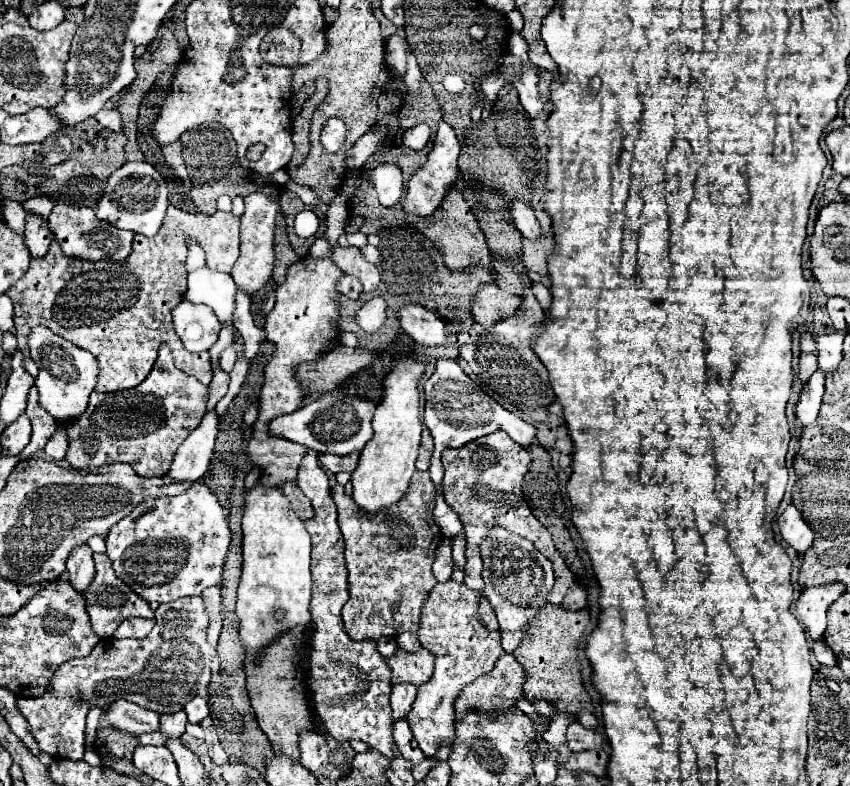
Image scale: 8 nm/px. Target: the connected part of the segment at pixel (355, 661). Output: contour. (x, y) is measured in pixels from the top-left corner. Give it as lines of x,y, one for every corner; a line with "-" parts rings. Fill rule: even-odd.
307,450
299,464
297,472
297,484
303,490
303,494
311,500
315,516
307,520
307,530
313,540
313,560
311,560
311,574
313,574
313,590
311,590
311,618
313,618
313,636
311,636
311,654
309,654
309,688
313,692
313,702
315,702
315,712
323,720
327,732
337,738
337,740
361,740
369,748
375,748
383,752
387,758
393,758
393,718
391,718
391,706
389,706
389,696
391,696
391,670
385,664
385,658
377,652
373,640
361,640
355,642
347,636
343,618
341,618
341,608
349,600
349,590
347,590
347,568
345,568
345,544
343,544
343,534
337,526
337,508
331,498
331,488
327,482
327,474
319,466
317,452

